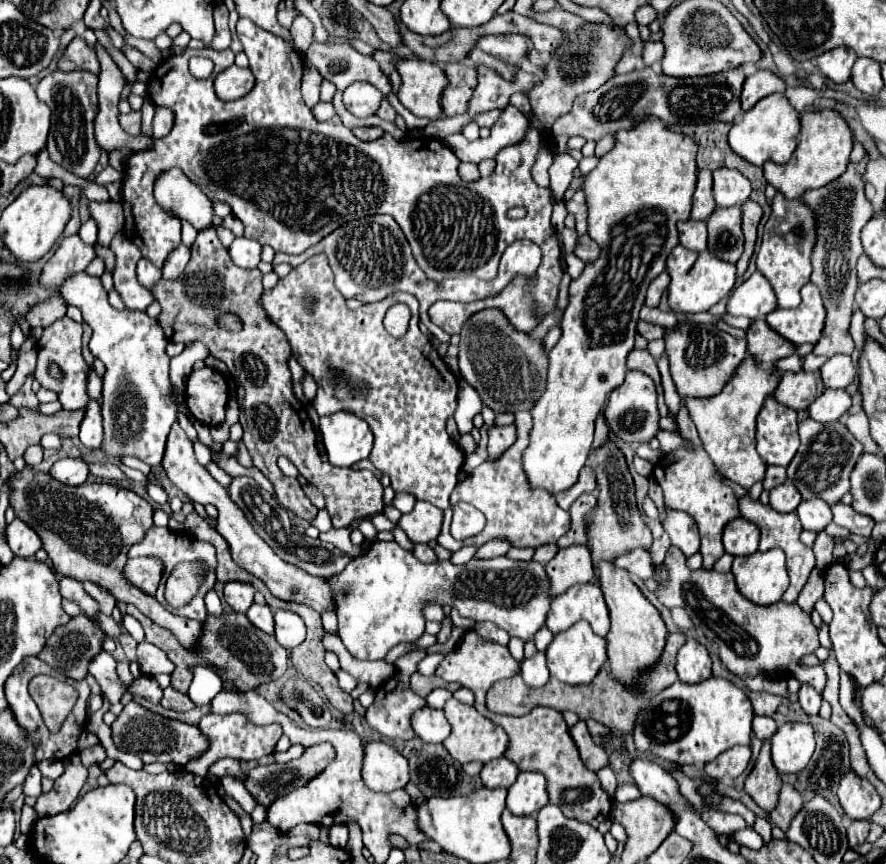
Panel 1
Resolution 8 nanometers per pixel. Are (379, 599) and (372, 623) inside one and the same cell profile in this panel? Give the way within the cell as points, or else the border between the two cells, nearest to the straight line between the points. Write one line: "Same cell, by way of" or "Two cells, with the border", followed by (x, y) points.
Same cell, by way of (372, 611)

